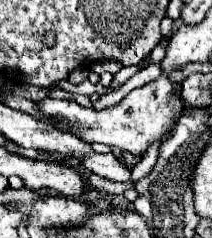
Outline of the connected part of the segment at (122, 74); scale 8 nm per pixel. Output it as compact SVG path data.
M137 65L123 67L116 75L114 75L114 80L109 86L109 92L117 90L120 88L129 78L134 76L140 68Z

